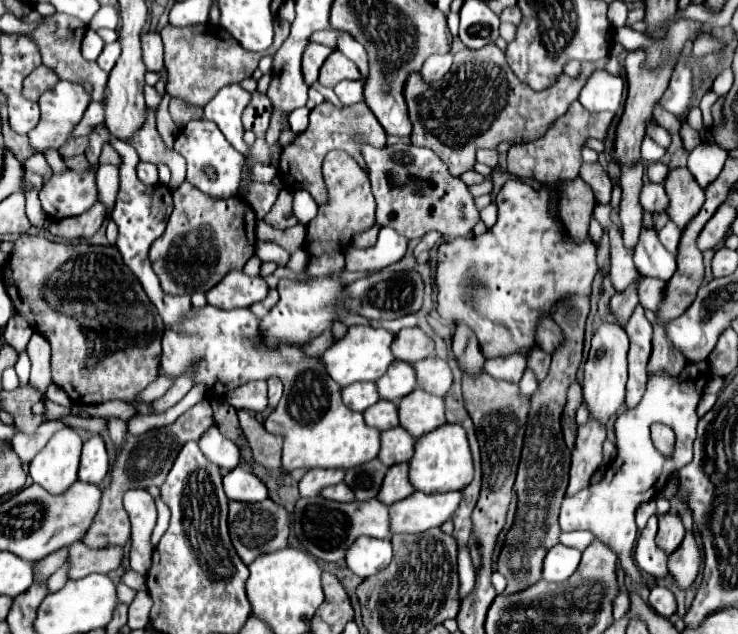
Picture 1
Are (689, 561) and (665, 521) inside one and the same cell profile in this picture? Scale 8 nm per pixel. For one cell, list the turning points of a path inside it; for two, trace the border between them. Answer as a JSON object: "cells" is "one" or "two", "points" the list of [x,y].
{"cells":"two","points":[[668,556],[673,555],[676,552],[676,549],[680,547],[680,545],[683,543],[683,540],[685,539],[685,536],[687,535],[687,532]]}

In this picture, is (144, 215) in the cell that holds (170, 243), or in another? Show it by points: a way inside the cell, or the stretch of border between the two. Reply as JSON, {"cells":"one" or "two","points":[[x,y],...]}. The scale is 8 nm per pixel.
{"cells":"two","points":[[152,245],[158,237],[163,236],[164,231],[167,229],[168,219],[173,211],[173,192]]}

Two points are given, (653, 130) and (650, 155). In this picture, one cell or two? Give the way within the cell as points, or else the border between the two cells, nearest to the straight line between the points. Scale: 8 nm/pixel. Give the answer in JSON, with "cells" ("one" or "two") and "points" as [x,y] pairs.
{"cells":"two","points":[[646,134],[652,137],[652,139],[658,145],[661,145],[666,150]]}

